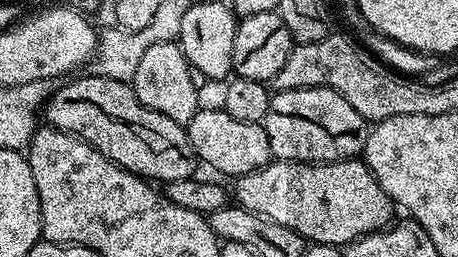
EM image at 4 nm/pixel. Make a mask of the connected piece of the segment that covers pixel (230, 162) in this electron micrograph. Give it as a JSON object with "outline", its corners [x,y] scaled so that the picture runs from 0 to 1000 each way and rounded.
{"outline":[[[434,416],[432,436],[402,494],[419,553],[426,611],[439,634],[443,623],[454,650],[469,654],[478,669],[474,673],[478,689],[517,693],[550,661],[568,661],[579,638],[592,634],[590,556],[579,494],[550,475],[522,475],[483,416]]]}

